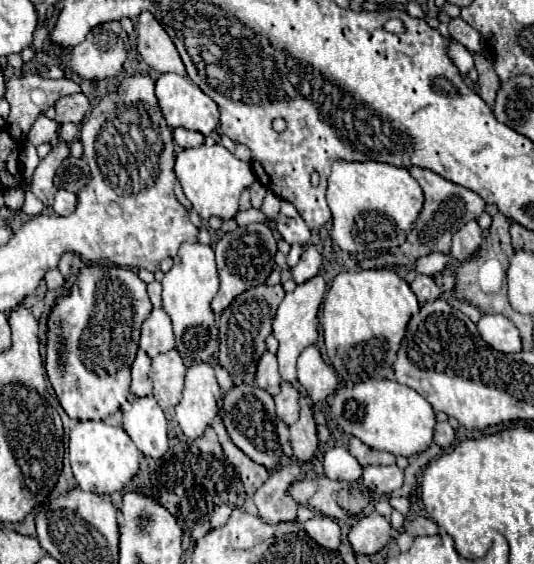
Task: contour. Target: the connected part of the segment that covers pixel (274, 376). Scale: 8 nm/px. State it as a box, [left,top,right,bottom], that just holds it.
[256,351,282,397]

